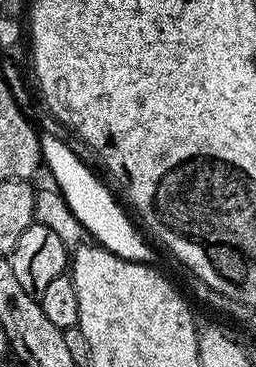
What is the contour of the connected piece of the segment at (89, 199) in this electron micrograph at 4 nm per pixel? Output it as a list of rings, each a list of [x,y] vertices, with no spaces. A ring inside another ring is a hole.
[[[44,132],[40,136],[40,141],[42,162],[46,169],[48,167],[53,177],[56,190],[62,194],[73,215],[84,227],[86,234],[120,259],[131,260],[132,263],[152,264],[154,262],[152,249],[143,240],[137,239],[134,225],[98,177],[57,136]]]

